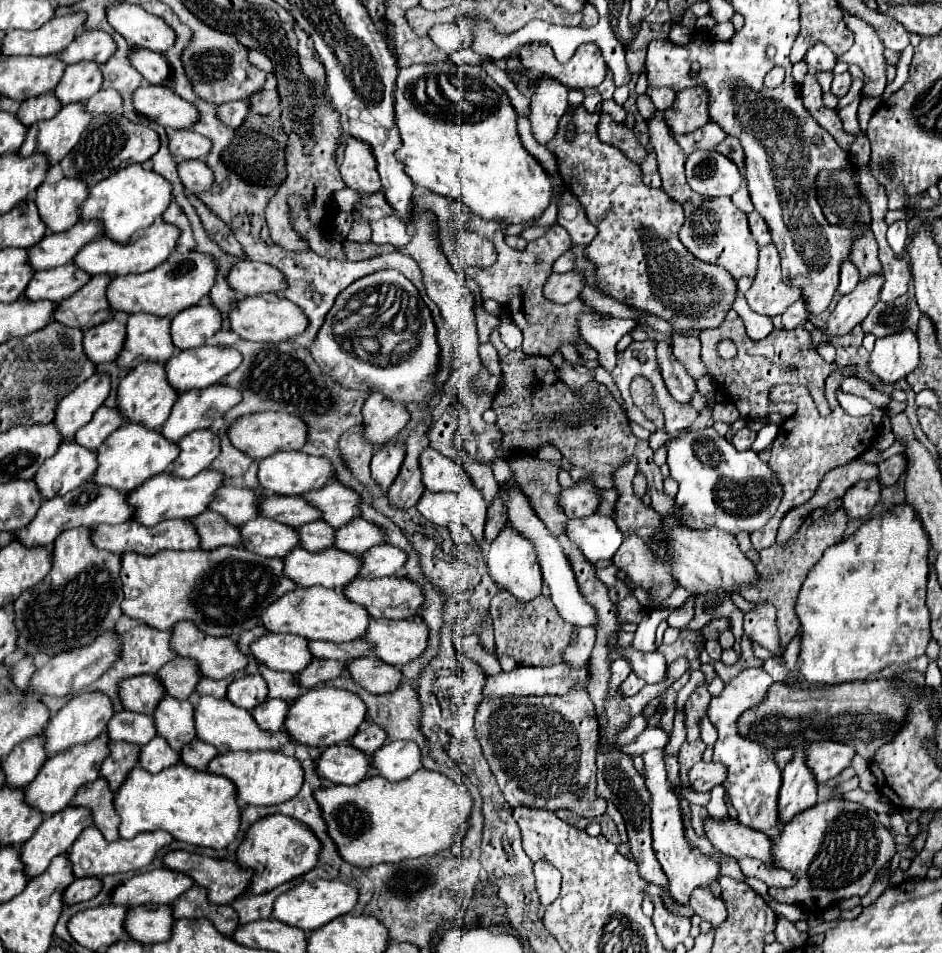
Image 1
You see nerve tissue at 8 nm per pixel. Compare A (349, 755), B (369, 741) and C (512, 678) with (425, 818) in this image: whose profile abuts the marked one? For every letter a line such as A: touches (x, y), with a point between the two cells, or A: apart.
A: touches (354, 783)
B: apart
C: apart

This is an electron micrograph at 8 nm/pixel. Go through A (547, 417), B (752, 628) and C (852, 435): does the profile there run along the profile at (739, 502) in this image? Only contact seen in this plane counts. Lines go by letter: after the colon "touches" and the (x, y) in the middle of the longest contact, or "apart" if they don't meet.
A: touches (677, 508)
B: apart
C: touches (780, 499)

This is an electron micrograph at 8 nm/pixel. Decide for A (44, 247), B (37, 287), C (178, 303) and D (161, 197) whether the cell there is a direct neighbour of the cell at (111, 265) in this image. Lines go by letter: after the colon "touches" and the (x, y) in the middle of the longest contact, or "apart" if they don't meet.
A: touches (85, 244)
B: touches (81, 269)
C: touches (146, 271)
D: touches (132, 235)

